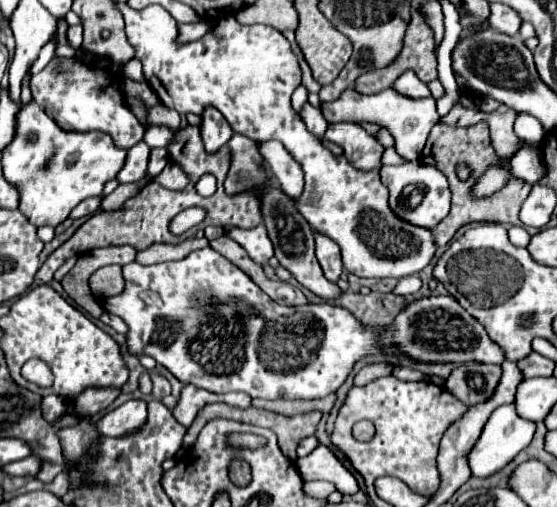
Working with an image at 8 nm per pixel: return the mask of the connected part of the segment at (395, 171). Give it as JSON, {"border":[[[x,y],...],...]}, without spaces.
{"border":[[[407,162],[403,166],[385,166],[381,170],[381,180],[389,188],[389,206],[399,218],[413,222],[415,226],[425,226],[433,230],[447,214],[451,202],[451,190],[445,174],[437,168],[427,168],[423,162]]]}

